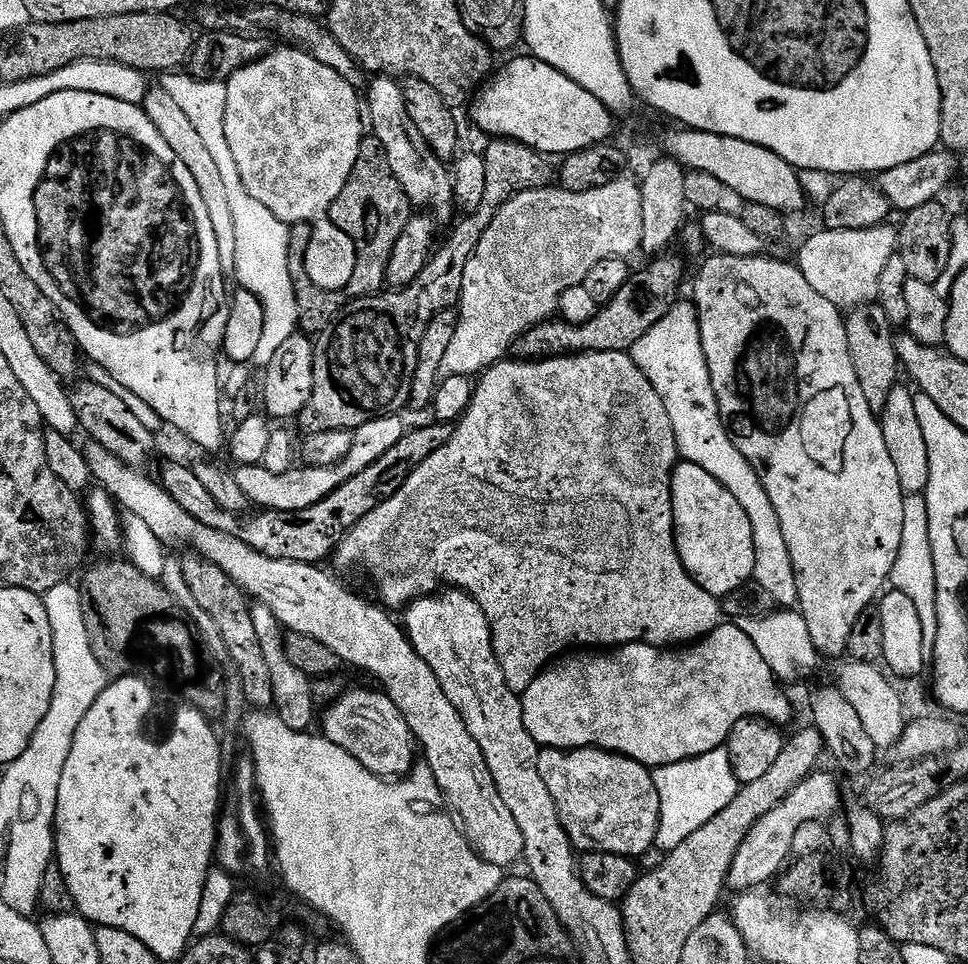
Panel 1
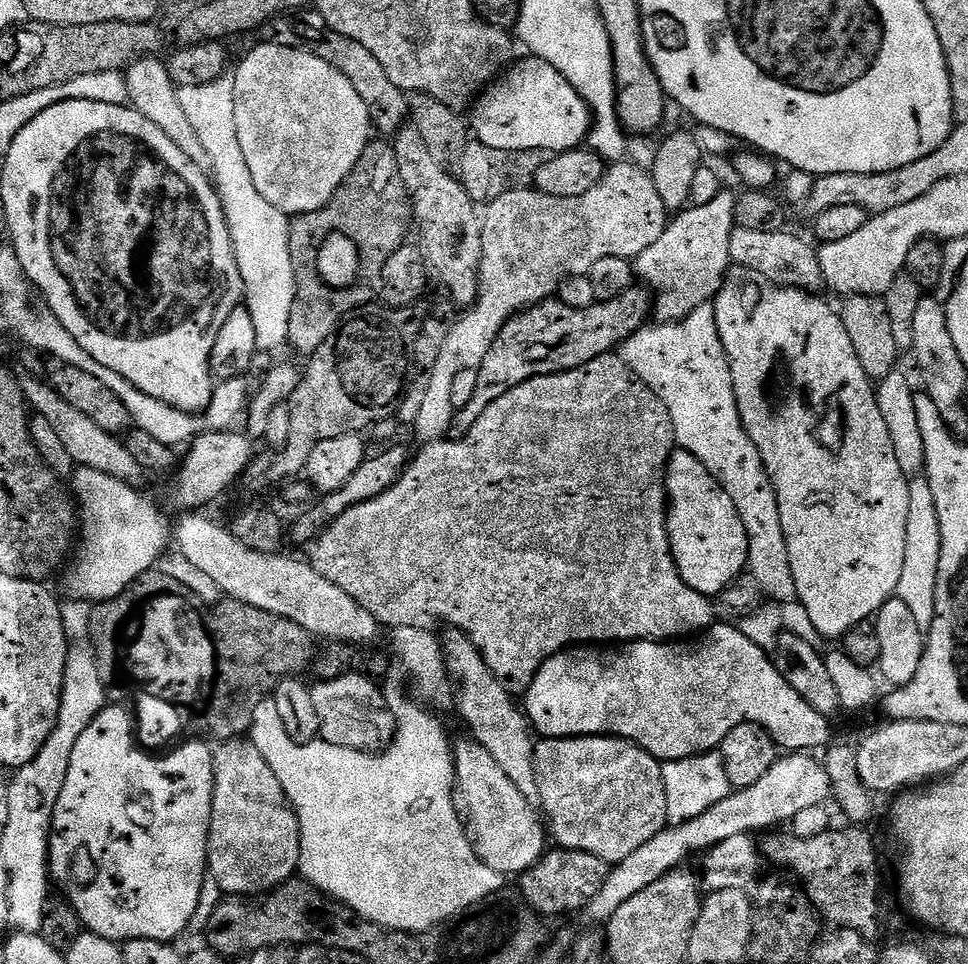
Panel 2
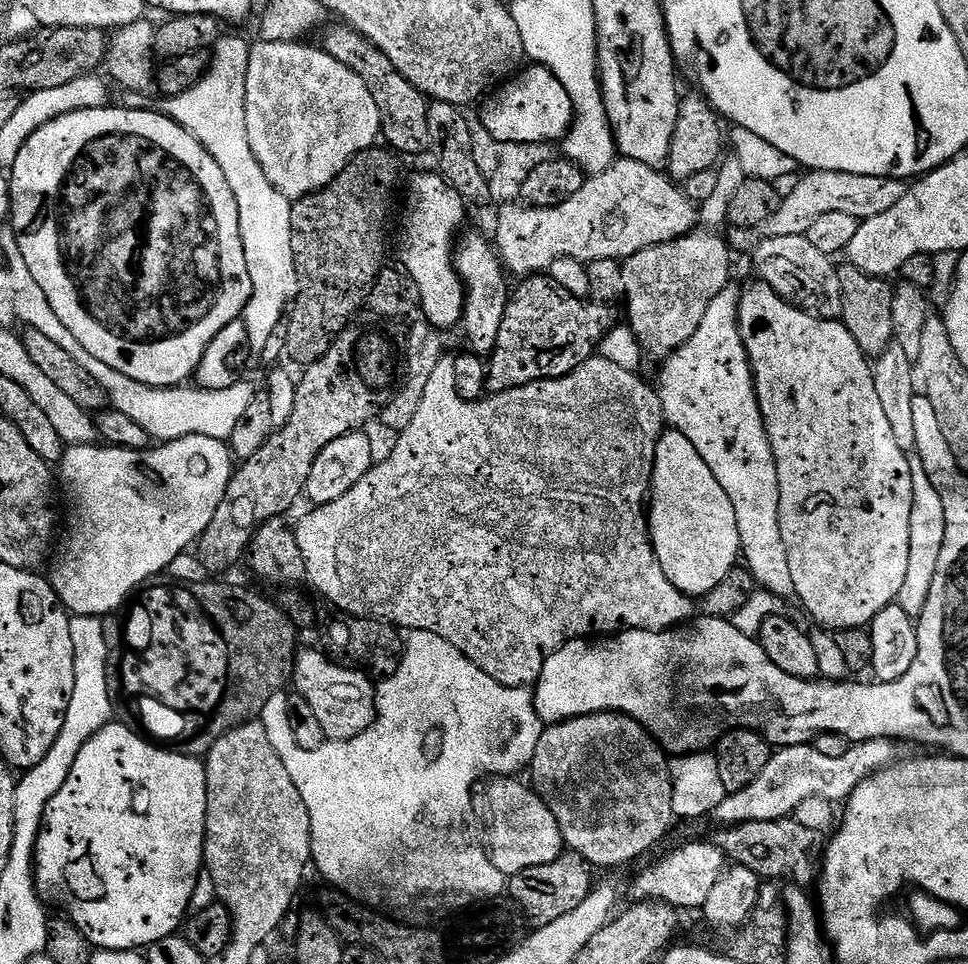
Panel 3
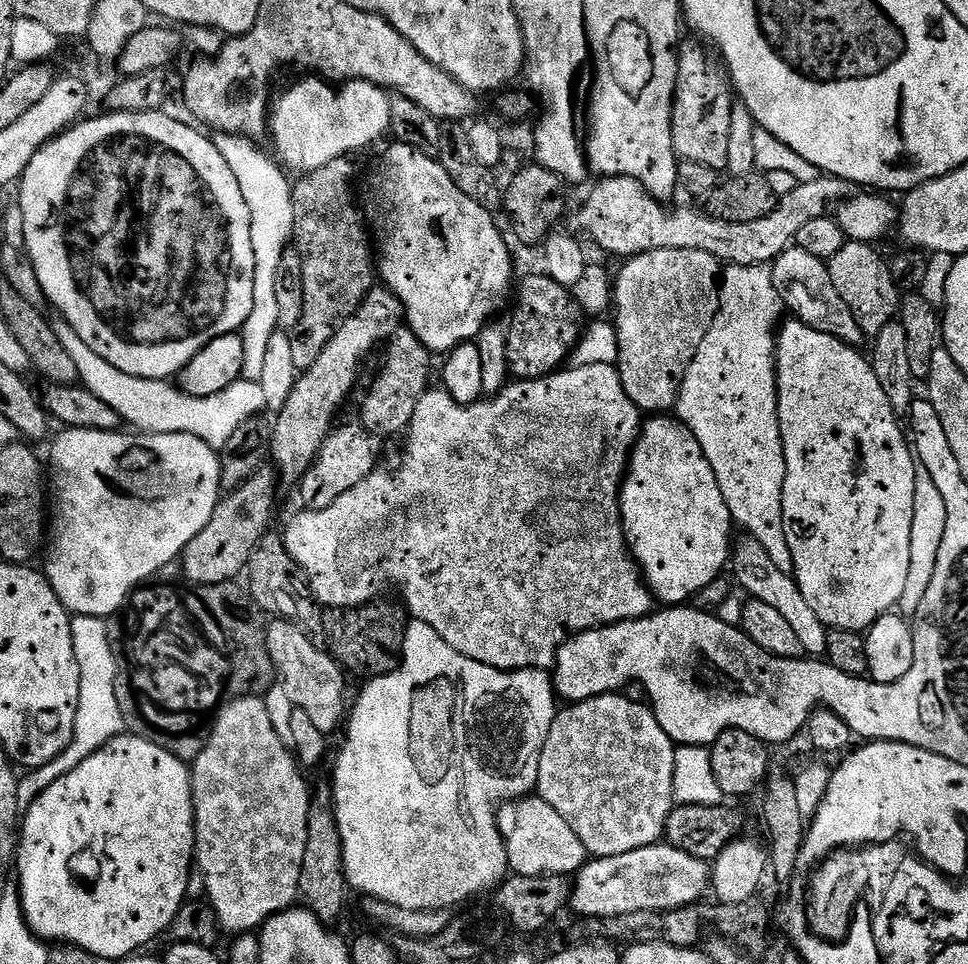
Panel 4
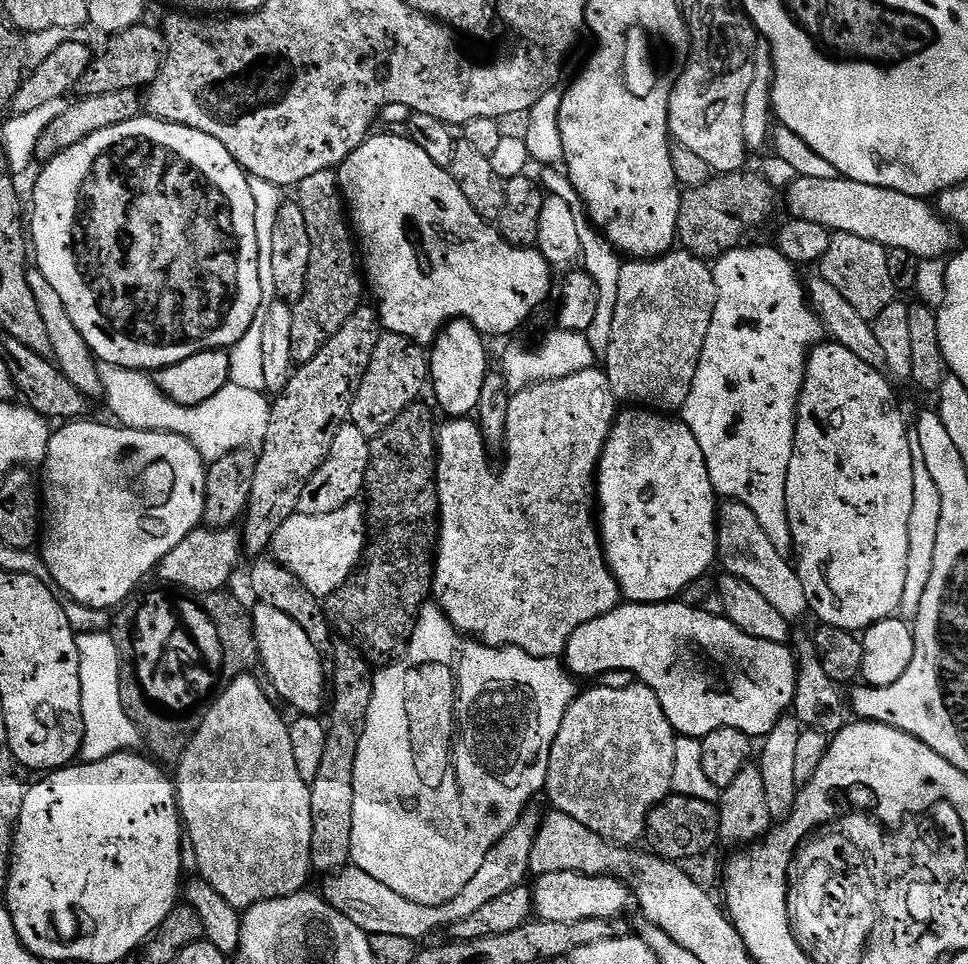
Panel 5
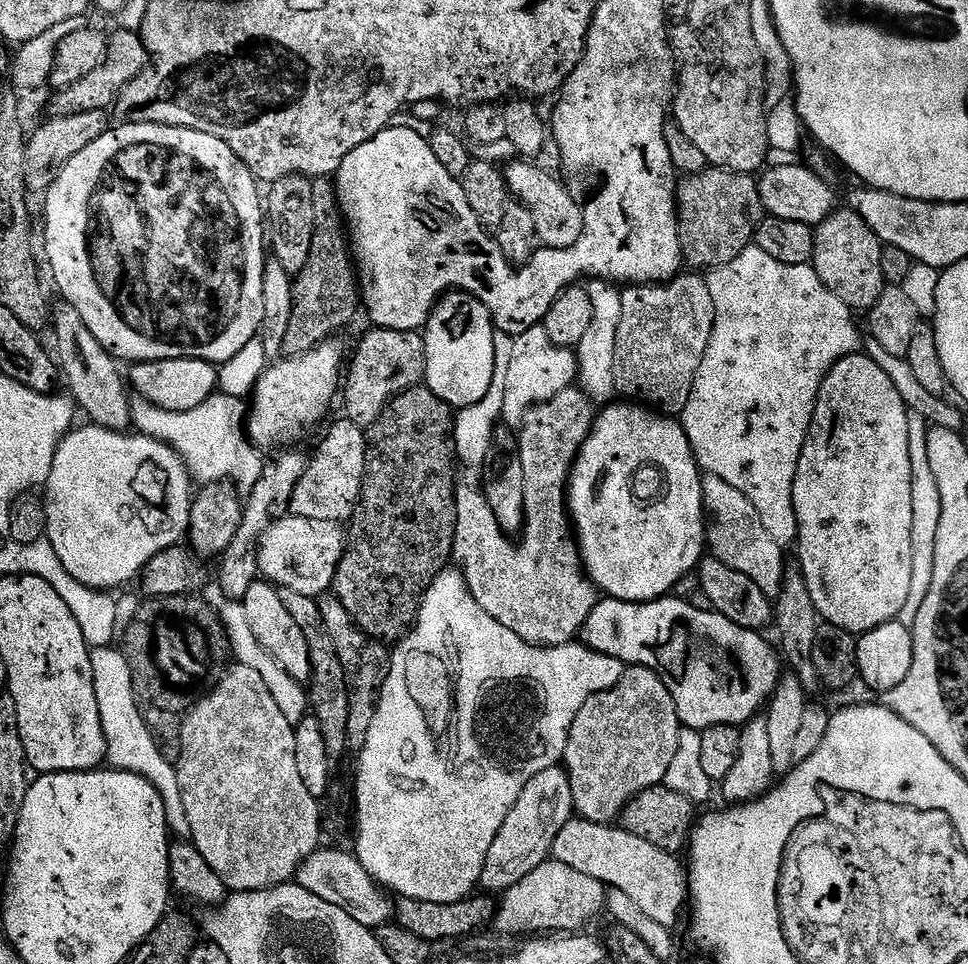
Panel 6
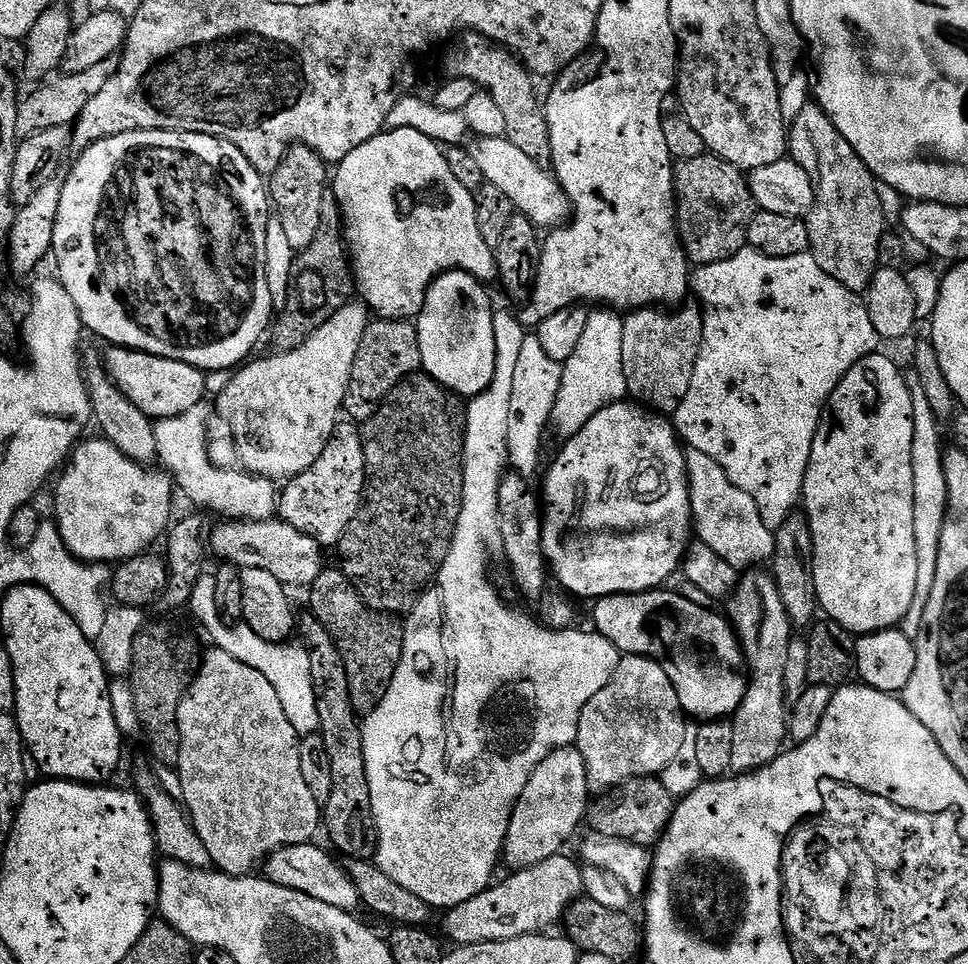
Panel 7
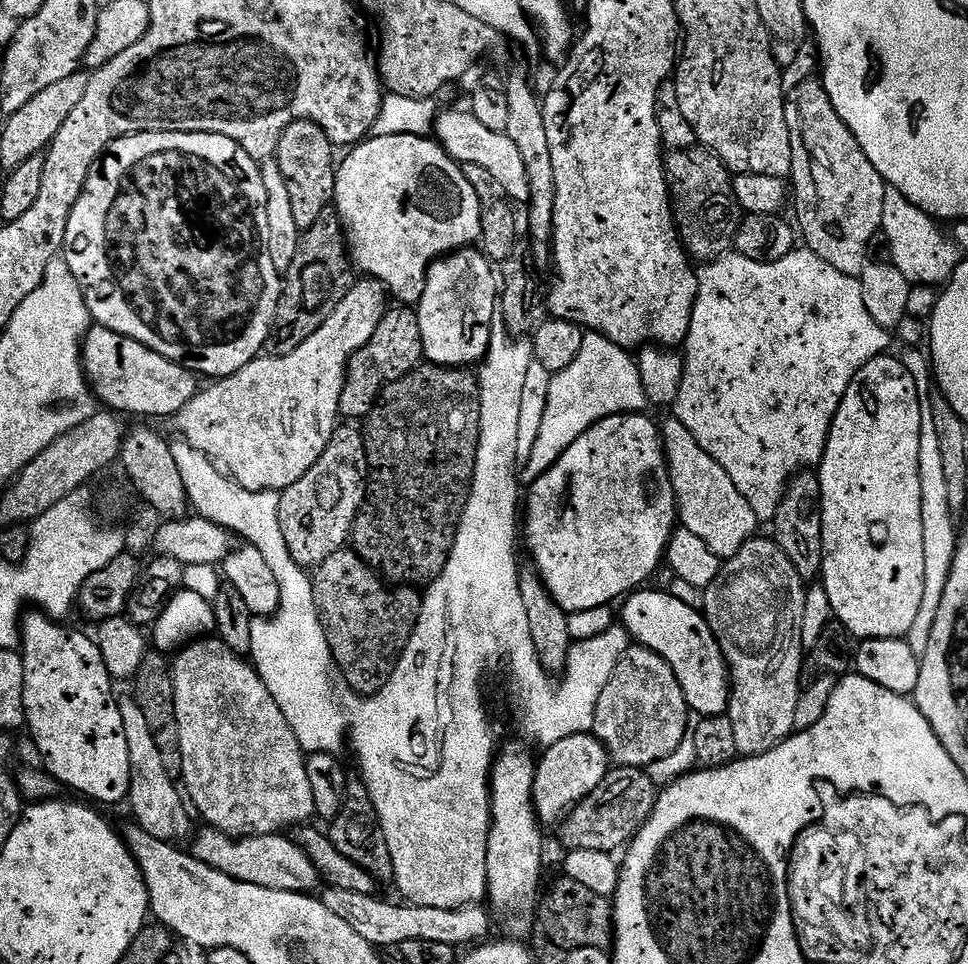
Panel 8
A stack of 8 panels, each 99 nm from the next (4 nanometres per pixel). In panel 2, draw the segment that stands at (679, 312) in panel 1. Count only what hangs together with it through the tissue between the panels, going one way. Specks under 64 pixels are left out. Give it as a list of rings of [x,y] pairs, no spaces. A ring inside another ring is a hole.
[[[711,303],[703,304],[698,306],[698,310],[694,310],[694,314],[673,324],[656,322],[639,328],[626,343],[620,345],[618,355],[643,384],[650,386],[650,390],[654,390],[654,394],[662,398],[662,406],[670,410],[670,422],[674,422],[677,445],[683,451],[694,454],[694,458],[698,458],[698,462],[702,462],[702,466],[706,466],[706,470],[710,470],[712,477],[724,487],[726,494],[730,494],[730,502],[734,502],[738,518],[742,518],[742,526],[746,526],[747,571],[759,583],[765,597],[778,603],[796,602],[794,570],[790,570],[790,554],[786,554],[786,534],[782,534],[778,498],[762,462],[762,454],[758,454],[758,446],[754,446],[738,414],[738,402],[734,398],[734,378],[730,378],[728,355],[718,334],[715,307]]]

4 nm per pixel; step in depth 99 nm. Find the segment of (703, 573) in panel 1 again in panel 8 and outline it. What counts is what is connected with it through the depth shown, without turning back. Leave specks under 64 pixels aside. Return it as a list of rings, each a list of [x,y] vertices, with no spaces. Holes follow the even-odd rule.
[[[621,414],[619,416],[607,416],[605,420],[598,421],[582,438],[578,438],[558,458],[558,462],[550,470],[546,470],[527,489],[526,508],[528,513],[522,516],[522,540],[528,543],[528,552],[532,555],[531,563],[540,573],[540,581],[548,592],[558,602],[558,606],[569,614],[581,612],[582,610],[594,610],[611,605],[611,600],[619,601],[629,594],[643,589],[647,580],[655,577],[656,571],[665,563],[668,543],[673,532],[678,527],[678,509],[676,506],[676,495],[674,486],[670,480],[668,460],[664,457],[664,444],[660,441],[660,430],[657,421],[652,421],[648,414]]]

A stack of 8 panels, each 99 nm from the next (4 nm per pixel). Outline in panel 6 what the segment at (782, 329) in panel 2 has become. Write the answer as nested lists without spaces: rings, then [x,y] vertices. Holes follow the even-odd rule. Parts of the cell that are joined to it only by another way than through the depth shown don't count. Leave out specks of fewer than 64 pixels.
[[[866,354],[844,356],[839,360],[822,382],[818,402],[814,410],[812,425],[808,431],[808,440],[798,458],[798,470],[794,474],[794,514],[798,518],[798,534],[795,547],[800,548],[798,567],[804,573],[810,598],[820,611],[821,621],[838,626],[853,634],[863,634],[878,626],[897,619],[910,598],[910,522],[914,522],[910,507],[910,490],[912,489],[912,463],[910,462],[910,413],[902,402],[902,394],[894,387],[894,382],[882,371],[882,366]]]

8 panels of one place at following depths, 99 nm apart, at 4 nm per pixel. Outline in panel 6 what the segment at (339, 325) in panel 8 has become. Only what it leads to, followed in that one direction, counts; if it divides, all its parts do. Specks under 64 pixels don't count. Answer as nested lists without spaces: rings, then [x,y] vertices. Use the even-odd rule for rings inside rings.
[[[336,338],[326,340],[305,356],[281,358],[265,368],[264,377],[256,383],[256,390],[250,397],[250,411],[246,416],[248,439],[257,448],[287,449],[284,448],[287,444],[302,439],[315,424],[323,422],[332,399],[335,396],[337,399],[342,388],[346,352],[344,356],[338,341]]]

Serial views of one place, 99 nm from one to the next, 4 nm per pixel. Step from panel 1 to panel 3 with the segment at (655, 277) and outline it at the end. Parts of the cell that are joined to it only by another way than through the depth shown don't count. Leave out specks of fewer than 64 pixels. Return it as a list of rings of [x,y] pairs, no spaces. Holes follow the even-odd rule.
[[[547,274],[523,277],[511,289],[498,342],[487,357],[489,393],[514,390],[539,380],[569,376],[591,356],[597,355],[606,334],[617,323],[613,309],[591,298],[575,296]]]

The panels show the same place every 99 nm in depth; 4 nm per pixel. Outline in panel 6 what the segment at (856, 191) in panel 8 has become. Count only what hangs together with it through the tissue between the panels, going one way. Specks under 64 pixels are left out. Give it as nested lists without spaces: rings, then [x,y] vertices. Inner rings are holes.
[[[848,210],[839,212],[825,218],[815,229],[816,245],[810,263],[818,278],[822,278],[825,286],[838,294],[848,308],[867,310],[878,302],[886,287],[882,274],[882,250],[885,245],[881,244],[874,230],[861,216]]]

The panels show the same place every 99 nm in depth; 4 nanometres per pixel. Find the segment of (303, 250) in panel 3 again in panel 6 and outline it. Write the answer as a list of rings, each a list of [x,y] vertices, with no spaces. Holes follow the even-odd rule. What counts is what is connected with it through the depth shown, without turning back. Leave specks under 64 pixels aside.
[[[331,179],[312,180],[314,198],[315,230],[310,256],[300,273],[294,276],[292,297],[294,306],[290,310],[290,327],[286,329],[283,355],[291,358],[305,356],[319,344],[333,339],[339,328],[344,328],[362,308],[362,297],[350,241],[346,235],[344,217],[340,211],[340,200],[336,197],[336,186]]]

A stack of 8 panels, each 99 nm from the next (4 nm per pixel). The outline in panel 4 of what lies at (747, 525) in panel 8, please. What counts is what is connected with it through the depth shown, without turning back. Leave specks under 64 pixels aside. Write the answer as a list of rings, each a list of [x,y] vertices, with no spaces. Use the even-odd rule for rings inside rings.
[[[744,534],[735,541],[730,552],[730,572],[735,583],[746,591],[754,600],[767,602],[773,610],[778,610],[786,617],[786,623],[794,629],[794,634],[798,642],[802,642],[805,653],[812,658],[823,657],[826,653],[826,638],[829,629],[824,627],[824,623],[814,614],[810,602],[802,598],[802,590],[796,585],[796,578],[792,572],[783,572],[774,566],[770,559],[770,554],[762,550],[762,542],[758,542],[754,537]]]

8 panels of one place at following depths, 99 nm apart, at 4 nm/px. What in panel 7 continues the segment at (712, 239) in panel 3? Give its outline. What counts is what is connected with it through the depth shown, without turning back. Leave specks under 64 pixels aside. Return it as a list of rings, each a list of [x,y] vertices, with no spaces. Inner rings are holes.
[[[656,306],[638,308],[624,316],[622,370],[626,374],[628,396],[657,414],[676,413],[682,398],[686,398],[686,390],[690,390],[690,378],[694,378],[694,366],[702,347],[704,313],[699,307],[688,307],[672,311]]]

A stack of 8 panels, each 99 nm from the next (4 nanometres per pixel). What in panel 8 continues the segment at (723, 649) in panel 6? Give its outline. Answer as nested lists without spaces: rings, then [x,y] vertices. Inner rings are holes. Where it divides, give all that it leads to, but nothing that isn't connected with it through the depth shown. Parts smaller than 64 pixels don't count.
[[[637,590],[623,601],[623,628],[639,647],[654,650],[654,654],[666,658],[678,678],[678,686],[682,686],[682,694],[689,709],[697,717],[725,715],[732,693],[728,663],[703,611],[691,609],[674,598],[668,590],[648,591]]]

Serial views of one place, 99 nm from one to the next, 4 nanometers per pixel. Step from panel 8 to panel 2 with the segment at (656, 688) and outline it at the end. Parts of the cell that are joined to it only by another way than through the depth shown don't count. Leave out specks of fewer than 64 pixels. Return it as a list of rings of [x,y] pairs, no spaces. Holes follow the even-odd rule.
[[[621,736],[541,739],[536,744],[534,774],[539,807],[546,817],[551,839],[556,839],[555,843],[560,848],[582,850],[609,864],[617,864],[638,850],[643,843],[650,842],[669,823],[661,761],[642,750],[642,746],[632,740],[623,740]]]

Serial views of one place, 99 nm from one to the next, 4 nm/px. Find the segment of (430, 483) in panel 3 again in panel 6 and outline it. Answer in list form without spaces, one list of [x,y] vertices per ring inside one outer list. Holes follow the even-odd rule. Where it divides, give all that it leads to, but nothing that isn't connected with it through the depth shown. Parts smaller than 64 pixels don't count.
[[[573,386],[562,390],[549,402],[549,404],[538,404],[535,408],[528,411],[528,417],[524,420],[524,425],[518,430],[518,439],[520,441],[520,457],[522,458],[522,470],[526,474],[526,510],[524,511],[524,530],[519,537],[520,545],[516,545],[515,539],[510,538],[509,533],[504,532],[498,526],[498,518],[494,518],[494,510],[490,510],[490,502],[486,502],[483,487],[479,483],[456,485],[456,537],[452,547],[452,560],[457,564],[459,571],[464,573],[464,581],[468,583],[468,589],[472,591],[473,598],[494,618],[494,622],[502,622],[506,630],[514,630],[518,638],[522,638],[528,644],[535,644],[537,648],[557,648],[563,644],[571,644],[584,631],[584,623],[590,618],[594,606],[598,602],[598,589],[593,584],[592,579],[584,570],[584,564],[580,560],[580,549],[574,543],[574,532],[570,527],[570,513],[568,511],[568,479],[572,476],[572,467],[576,464],[576,455],[580,453],[580,447],[586,442],[586,438],[592,432],[592,425],[596,423],[598,415],[597,409],[592,409],[594,402],[579,387]],[[289,514],[280,520],[275,520],[270,526],[270,530],[260,540],[258,566],[260,567],[261,577],[275,584],[279,589],[285,588],[286,590],[294,590],[298,594],[317,598],[323,597],[335,585],[336,571],[340,565],[340,559],[344,557],[345,547],[346,532],[341,525],[307,520]]]

